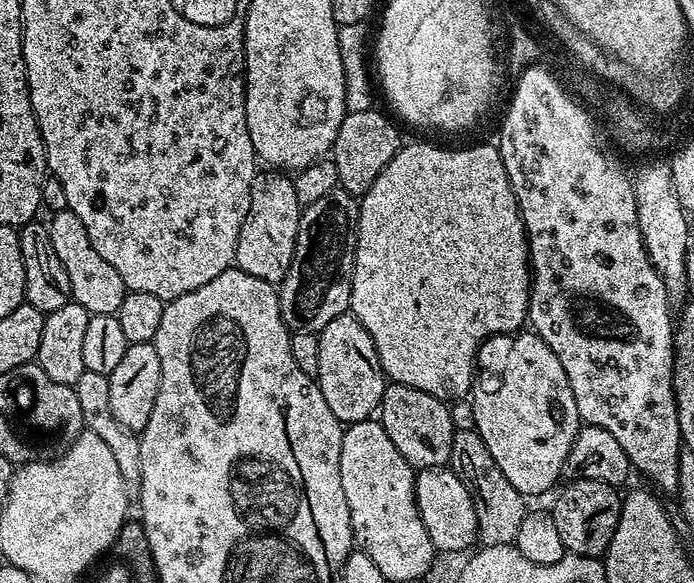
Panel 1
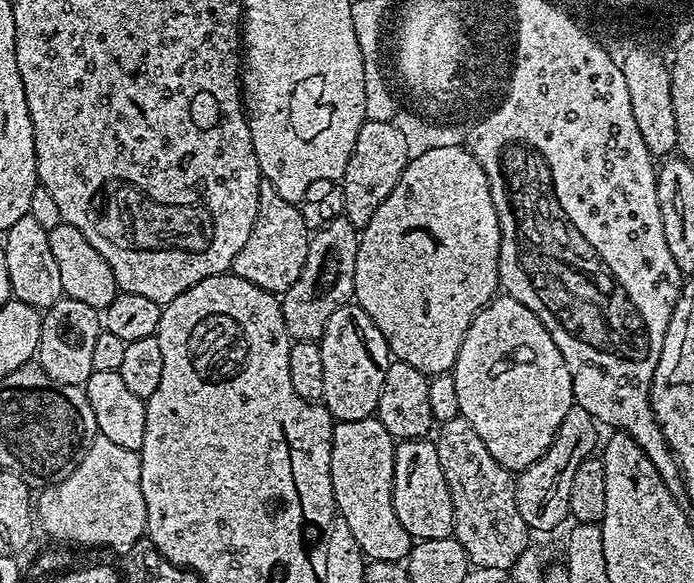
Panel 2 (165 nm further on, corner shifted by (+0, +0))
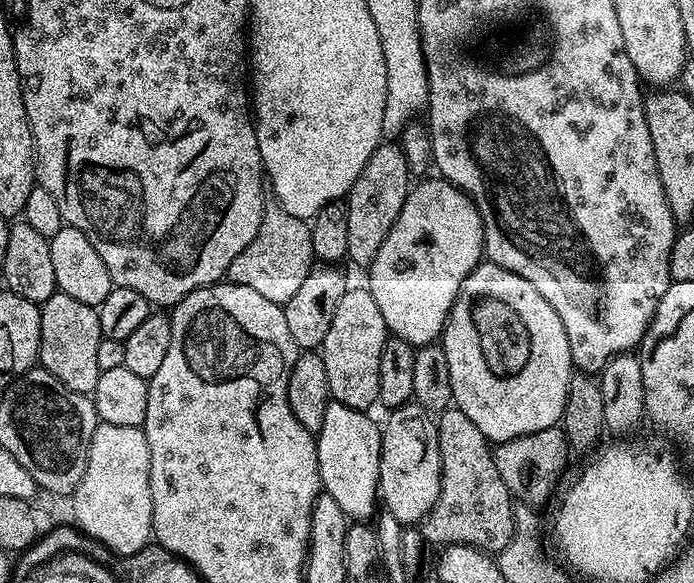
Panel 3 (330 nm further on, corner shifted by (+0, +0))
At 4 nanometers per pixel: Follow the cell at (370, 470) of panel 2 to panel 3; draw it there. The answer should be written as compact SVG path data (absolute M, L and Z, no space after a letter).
M330 402L326 406L326 418L322 418L322 430L315 433L318 474L323 495L334 498L334 502L342 506L352 522L371 521L378 512L382 428L368 415L367 411Z

